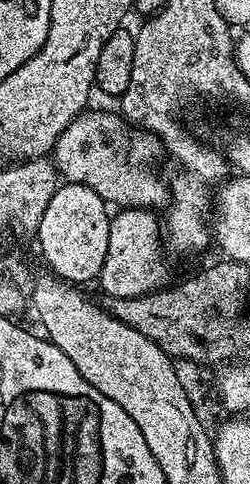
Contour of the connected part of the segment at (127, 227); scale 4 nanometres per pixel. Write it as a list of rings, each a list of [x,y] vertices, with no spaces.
[[[122,208],[110,219],[108,232],[108,256],[104,256],[104,268],[100,268],[96,282],[102,285],[101,293],[112,297],[138,297],[159,289],[167,280],[162,267],[163,239],[158,239],[160,218],[150,208]]]

